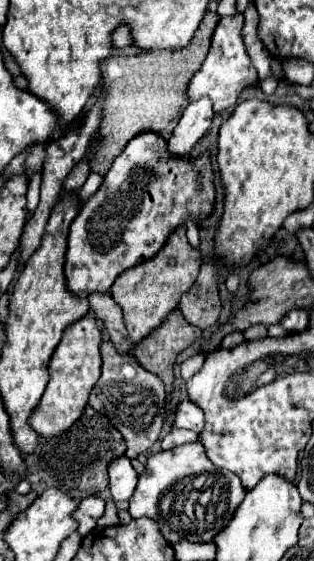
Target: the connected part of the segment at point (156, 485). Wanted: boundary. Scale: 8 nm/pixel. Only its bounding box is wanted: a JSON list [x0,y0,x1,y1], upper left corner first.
[129,441,245,545]

